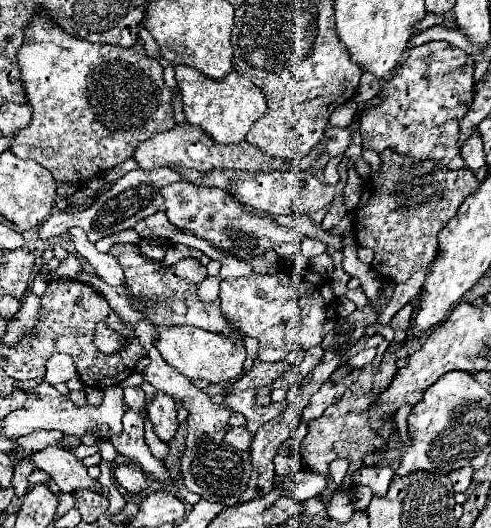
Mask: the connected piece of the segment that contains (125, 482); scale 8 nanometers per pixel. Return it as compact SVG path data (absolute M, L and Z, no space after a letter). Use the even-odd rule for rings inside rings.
M133 462L129 464L117 464L113 468L113 478L119 484L121 490L125 490L127 494L139 494L147 488L147 478L145 472L139 466L133 466Z

